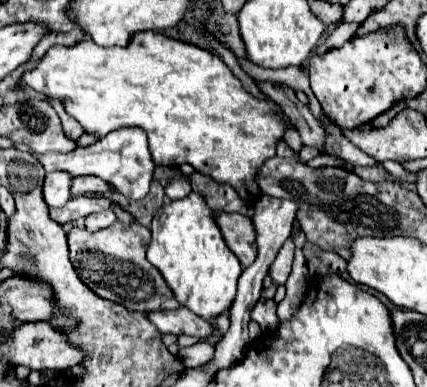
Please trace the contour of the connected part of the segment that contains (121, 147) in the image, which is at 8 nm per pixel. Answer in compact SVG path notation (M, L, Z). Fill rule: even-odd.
M124 128L118 132L110 132L108 136L104 136L102 140L98 140L92 146L86 148L74 148L72 152L66 154L34 154L36 160L44 166L46 172L52 170L60 170L60 172L68 172L70 176L98 176L102 180L106 180L108 184L116 186L116 190L132 200L140 200L148 194L150 190L150 182L152 182L152 172L154 172L154 162L150 158L148 152L148 140L146 134L142 130L136 128Z

